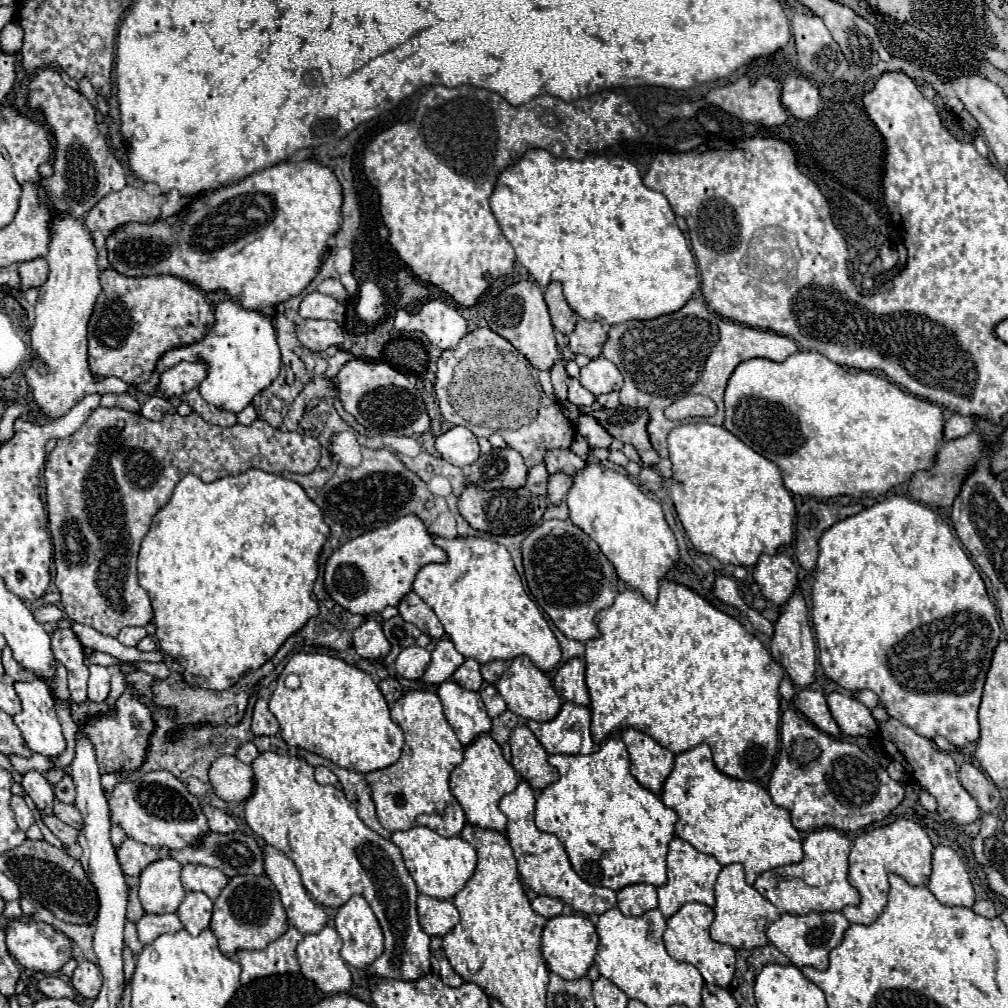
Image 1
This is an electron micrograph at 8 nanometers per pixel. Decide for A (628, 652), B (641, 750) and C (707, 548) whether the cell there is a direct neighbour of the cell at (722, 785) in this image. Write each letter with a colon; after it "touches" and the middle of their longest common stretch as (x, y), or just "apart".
A: touches (715, 763)
B: touches (668, 774)
C: apart

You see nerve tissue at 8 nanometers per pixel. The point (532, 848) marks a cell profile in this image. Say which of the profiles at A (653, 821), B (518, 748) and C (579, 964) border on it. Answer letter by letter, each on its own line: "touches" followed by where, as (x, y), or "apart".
A: touches (565, 851)
B: touches (529, 785)
C: touches (580, 913)

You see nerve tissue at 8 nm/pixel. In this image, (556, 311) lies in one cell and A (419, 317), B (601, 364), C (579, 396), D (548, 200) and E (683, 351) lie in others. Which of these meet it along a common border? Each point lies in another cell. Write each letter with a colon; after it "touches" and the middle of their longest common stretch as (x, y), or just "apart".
A: apart
B: apart
C: apart
D: touches (563, 296)
E: apart

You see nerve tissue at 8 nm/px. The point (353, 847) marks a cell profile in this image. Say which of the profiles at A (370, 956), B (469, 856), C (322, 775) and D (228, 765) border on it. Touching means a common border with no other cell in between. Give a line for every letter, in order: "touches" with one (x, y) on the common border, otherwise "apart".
A: touches (377, 920)
B: touches (405, 865)
C: touches (318, 782)
D: touches (253, 785)

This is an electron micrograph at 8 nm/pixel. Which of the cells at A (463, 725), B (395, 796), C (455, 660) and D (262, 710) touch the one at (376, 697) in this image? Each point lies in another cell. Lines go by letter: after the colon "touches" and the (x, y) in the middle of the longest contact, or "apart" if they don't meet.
A: apart
B: touches (401, 749)
C: apart
D: touches (272, 712)

